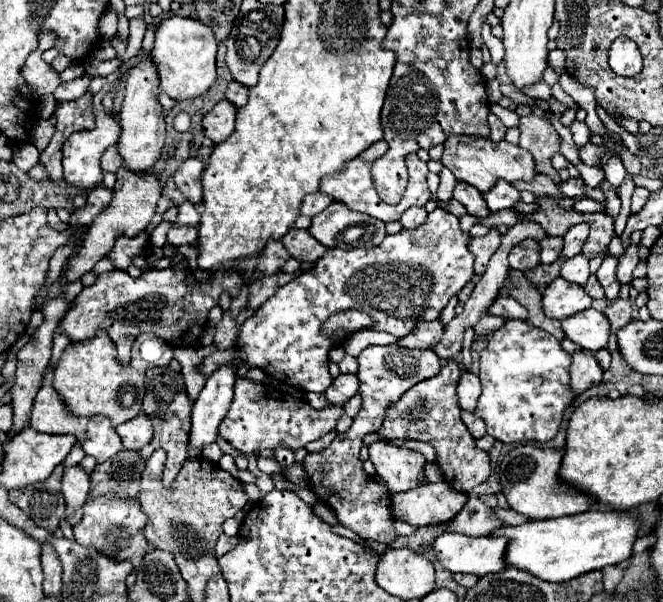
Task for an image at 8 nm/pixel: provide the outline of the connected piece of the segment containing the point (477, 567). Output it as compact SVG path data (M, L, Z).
M440 534L432 550L438 558L438 562L450 570L450 572L462 572L462 574L496 574L506 568L504 564L504 550L506 540L504 538L474 538L464 534Z

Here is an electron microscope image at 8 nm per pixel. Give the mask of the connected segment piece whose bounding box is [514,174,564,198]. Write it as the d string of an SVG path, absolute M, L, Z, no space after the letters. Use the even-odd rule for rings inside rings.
M536 174L534 180L528 182L528 184L526 184L526 182L514 182L514 186L516 186L518 190L528 190L528 192L532 192L536 198L540 198L540 196L564 198L564 194L560 192L558 184L554 184L552 178L548 178L548 176L544 176L544 174Z

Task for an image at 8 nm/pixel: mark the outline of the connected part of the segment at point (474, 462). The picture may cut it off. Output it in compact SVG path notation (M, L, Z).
M448 362L434 378L412 386L398 402L392 402L384 412L386 418L376 432L382 440L422 440L434 446L436 464L442 470L444 480L458 492L470 492L490 476L490 458L484 450L474 450L472 440L466 440L470 432L460 420L460 406L456 386L460 368L456 362Z

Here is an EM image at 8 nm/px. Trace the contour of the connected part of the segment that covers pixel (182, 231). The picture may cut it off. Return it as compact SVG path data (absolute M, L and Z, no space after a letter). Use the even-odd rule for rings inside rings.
M174 226L173 231L167 234L167 242L174 246L182 246L182 244L192 244L198 238L198 228L190 228L190 226Z

